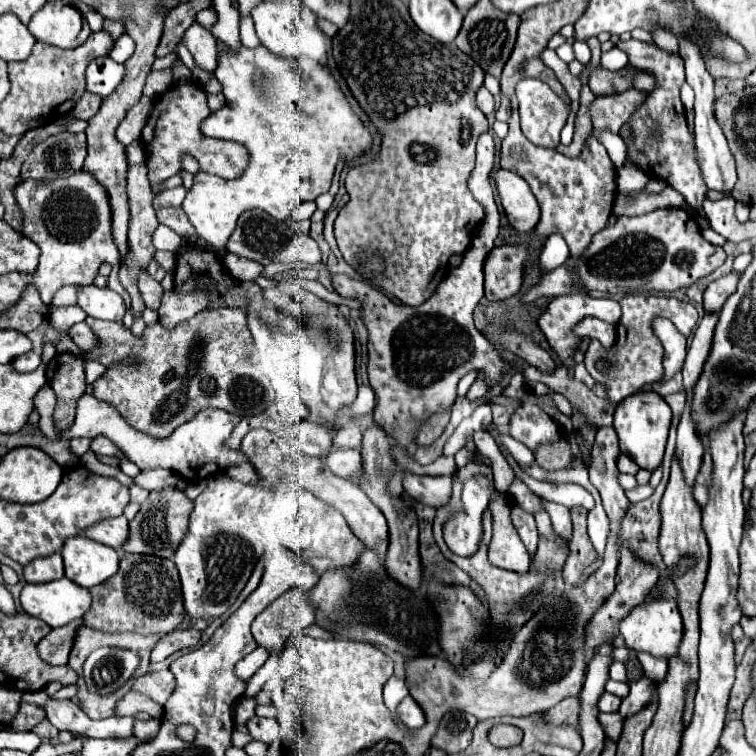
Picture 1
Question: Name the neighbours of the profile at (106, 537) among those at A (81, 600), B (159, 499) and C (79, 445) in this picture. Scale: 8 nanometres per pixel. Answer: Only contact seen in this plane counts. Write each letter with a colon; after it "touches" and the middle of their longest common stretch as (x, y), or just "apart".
A: apart
B: touches (127, 538)
C: apart

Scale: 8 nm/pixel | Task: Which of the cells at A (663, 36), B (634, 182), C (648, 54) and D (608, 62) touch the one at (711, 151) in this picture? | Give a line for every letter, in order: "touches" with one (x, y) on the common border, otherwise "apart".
A: touches (677, 46)
B: apart
C: touches (697, 164)
D: apart

